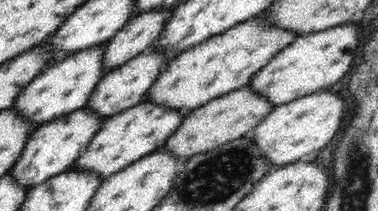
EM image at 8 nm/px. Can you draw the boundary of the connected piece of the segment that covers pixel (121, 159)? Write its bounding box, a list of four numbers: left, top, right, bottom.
[73,99,188,179]

